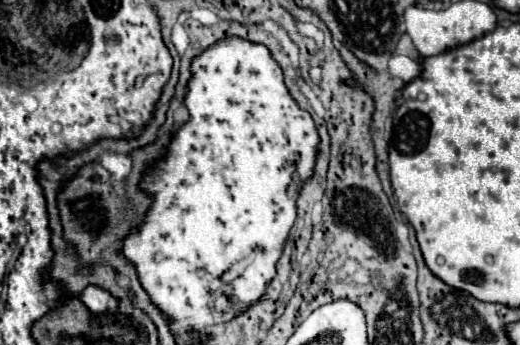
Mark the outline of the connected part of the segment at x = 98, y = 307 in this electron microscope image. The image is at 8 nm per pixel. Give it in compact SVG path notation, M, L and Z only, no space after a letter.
M87 287L85 293L81 295L81 299L95 313L103 313L107 309L115 309L115 299L109 293L105 293L103 289L97 289L97 287Z

